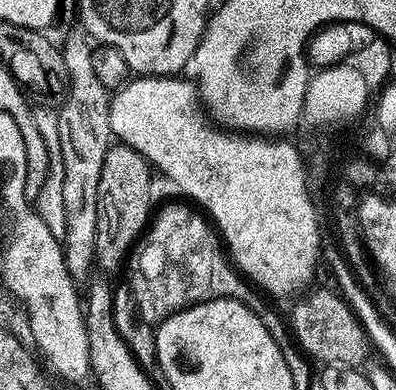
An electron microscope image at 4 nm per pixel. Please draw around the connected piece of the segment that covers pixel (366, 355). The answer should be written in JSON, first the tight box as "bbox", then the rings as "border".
{"bbox":[291,288,370,368],"border":[[[317,288],[314,292],[307,293],[293,308],[291,332],[306,357],[314,361],[321,360],[320,362],[325,364],[342,364],[356,368],[370,359],[369,338],[365,335],[365,327],[357,321],[357,316],[349,307],[349,303],[336,291],[333,292]]]}

